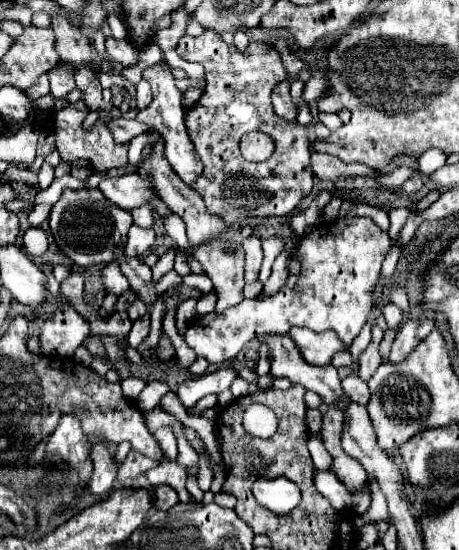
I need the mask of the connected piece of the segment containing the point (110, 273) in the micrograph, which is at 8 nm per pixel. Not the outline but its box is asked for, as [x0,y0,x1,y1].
[101,262,130,296]

